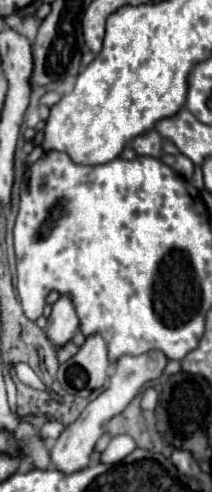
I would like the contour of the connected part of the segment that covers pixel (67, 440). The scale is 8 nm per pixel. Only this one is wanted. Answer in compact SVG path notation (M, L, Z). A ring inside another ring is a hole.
M150 351L150 353L146 353L146 357L120 357L118 359L118 365L116 365L116 373L110 379L108 389L104 393L100 393L94 401L90 401L86 405L86 409L82 411L82 415L66 429L66 433L62 431L62 435L58 437L56 445L52 447L50 455L52 455L54 467L58 471L66 473L66 475L88 467L90 453L94 451L96 441L102 437L102 425L110 417L122 413L126 409L126 405L144 389L146 381L160 377L162 375L162 369L166 367L166 363L168 363L168 359L166 359L166 355L162 351Z

